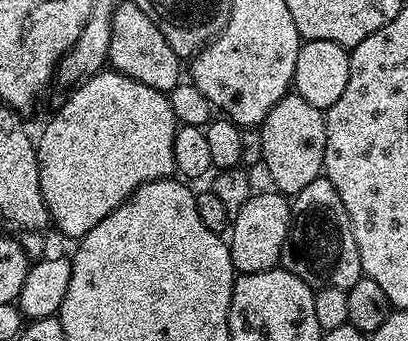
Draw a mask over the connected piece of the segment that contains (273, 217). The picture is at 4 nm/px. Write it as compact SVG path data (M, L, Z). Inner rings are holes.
M279 191L271 192L253 192L251 199L242 207L242 211L238 211L231 218L230 234L232 233L232 237L229 236L227 242L237 274L270 271L280 265L280 257L284 254L284 244L288 238L288 228L292 222L292 207L289 198L285 194Z

